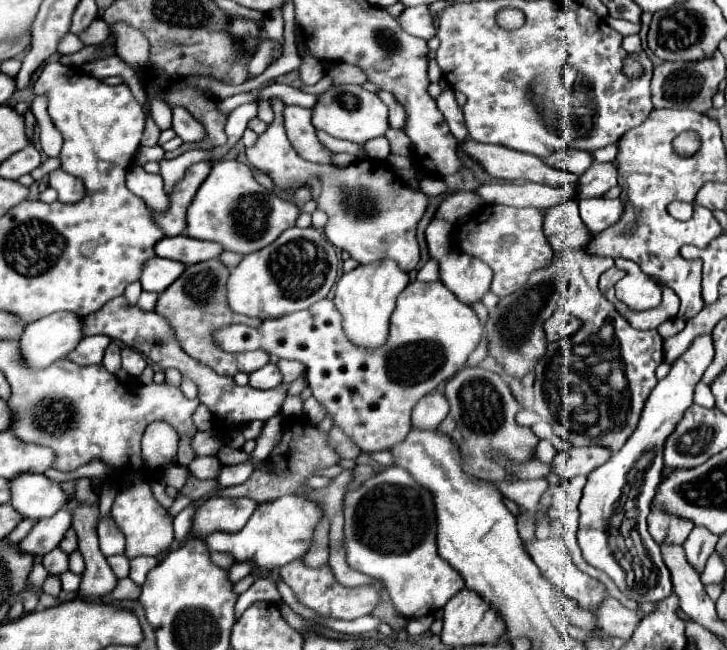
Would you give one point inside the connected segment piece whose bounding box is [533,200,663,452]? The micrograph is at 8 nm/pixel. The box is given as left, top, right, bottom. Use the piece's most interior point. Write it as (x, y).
(595, 384)

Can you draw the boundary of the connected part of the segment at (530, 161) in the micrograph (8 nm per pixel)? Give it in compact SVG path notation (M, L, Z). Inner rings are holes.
M475 140L465 142L463 152L481 162L489 176L497 180L517 180L523 178L527 182L547 184L547 186L565 186L575 184L577 176L565 170L555 170L543 164L541 158L517 152L511 148L495 146L495 144L477 144Z

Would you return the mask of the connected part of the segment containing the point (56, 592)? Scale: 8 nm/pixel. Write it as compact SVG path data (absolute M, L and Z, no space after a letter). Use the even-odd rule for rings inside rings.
M49 576L47 578L47 582L43 584L43 592L45 594L51 594L51 596L61 596L61 580L59 580L59 576Z

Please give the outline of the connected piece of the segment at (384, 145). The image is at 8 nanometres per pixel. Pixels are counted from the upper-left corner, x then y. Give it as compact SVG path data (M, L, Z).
M383 136L383 138L375 138L375 140L371 140L371 142L365 142L363 146L365 146L369 158L381 158L381 160L385 160L385 158L389 156L389 152L391 152L389 140L387 140L385 136Z

